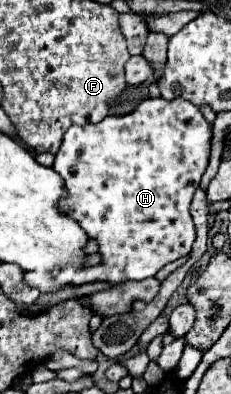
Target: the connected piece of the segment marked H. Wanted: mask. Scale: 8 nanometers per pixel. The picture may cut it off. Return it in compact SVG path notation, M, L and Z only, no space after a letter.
M148 98L148 100L140 102L138 108L134 112L130 112L130 114L106 116L102 122L90 124L90 126L70 126L66 130L64 138L62 138L62 144L60 144L60 150L56 154L52 170L56 170L62 176L64 186L66 186L66 202L62 202L62 206L70 206L70 214L74 214L76 222L80 222L80 226L86 230L88 238L98 240L98 248L100 248L100 254L102 254L102 264L90 268L88 278L82 278L82 280L74 280L74 278L66 278L66 276L62 280L60 274L48 276L48 274L42 274L42 272L24 272L24 284L34 286L40 292L50 292L50 290L58 290L58 288L62 288L66 284L84 284L84 282L94 282L94 280L108 280L110 284L120 284L120 282L126 282L126 280L144 280L144 278L154 276L168 262L174 262L180 256L190 254L192 242L196 238L192 216L190 216L190 200L192 200L192 194L198 188L200 178L202 178L202 174L204 174L204 170L208 166L208 158L210 158L210 128L208 128L208 122L200 114L198 106L194 106L194 104L190 104L188 100L182 100L182 98L176 98L176 100Z

